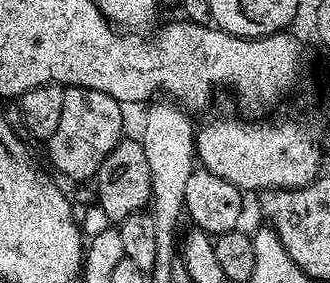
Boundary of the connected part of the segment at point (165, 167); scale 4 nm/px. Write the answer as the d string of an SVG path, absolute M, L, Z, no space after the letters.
M170 99L155 100L145 109L146 122L142 125L140 140L144 159L148 159L152 212L158 217L158 229L162 233L166 229L178 231L179 220L184 217L184 190L196 168L196 125L190 122L191 114Z

